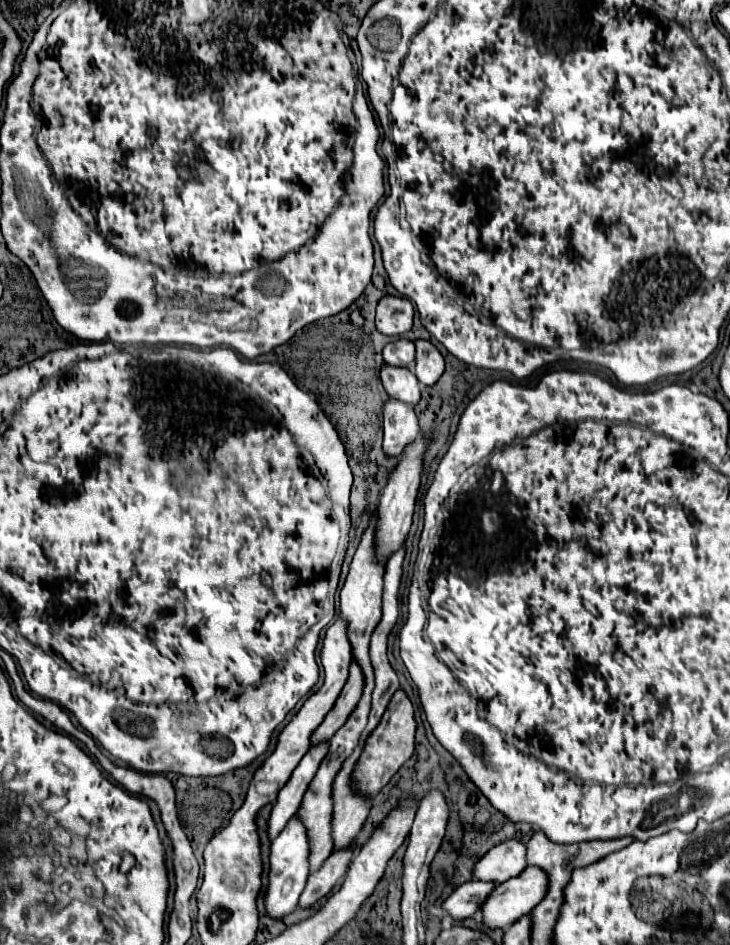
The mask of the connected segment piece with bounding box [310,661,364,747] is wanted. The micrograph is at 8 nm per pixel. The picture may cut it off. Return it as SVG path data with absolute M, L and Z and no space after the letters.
M352 661L350 665L350 677L340 693L340 697L336 699L330 715L326 715L326 719L320 723L318 731L314 731L314 735L310 737L310 745L320 745L320 743L328 743L332 739L332 735L344 725L344 721L348 719L348 715L354 711L360 695L362 695L362 687L364 687L364 677L360 667L356 665L356 661Z

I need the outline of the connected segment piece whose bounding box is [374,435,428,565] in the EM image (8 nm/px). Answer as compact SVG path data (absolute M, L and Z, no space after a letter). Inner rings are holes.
M418 437L412 445L406 447L402 459L398 461L398 467L394 469L394 473L390 475L390 481L380 497L380 507L378 507L378 519L376 519L376 531L374 531L374 543L378 547L378 563L386 565L390 555L394 551L398 551L404 545L406 533L412 525L412 511L414 511L414 503L416 503L416 493L418 493L418 485L420 485L420 471L422 471L422 455L426 451L428 439L426 437Z

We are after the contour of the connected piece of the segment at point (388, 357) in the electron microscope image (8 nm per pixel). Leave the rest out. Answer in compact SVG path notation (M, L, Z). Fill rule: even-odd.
M408 339L392 341L384 347L384 363L392 367L412 367L414 365L414 343Z

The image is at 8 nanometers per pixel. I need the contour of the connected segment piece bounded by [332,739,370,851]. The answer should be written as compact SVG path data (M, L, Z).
M358 741L360 745L352 751L352 755L342 763L342 771L338 771L336 779L334 779L334 831L332 831L332 839L334 839L334 849L332 851L340 851L350 847L350 843L356 839L358 831L362 829L362 823L366 821L366 815L370 811L370 803L366 799L358 799L354 795L350 795L350 773L352 767L356 763L356 759L360 757L362 749L364 749L364 741Z

